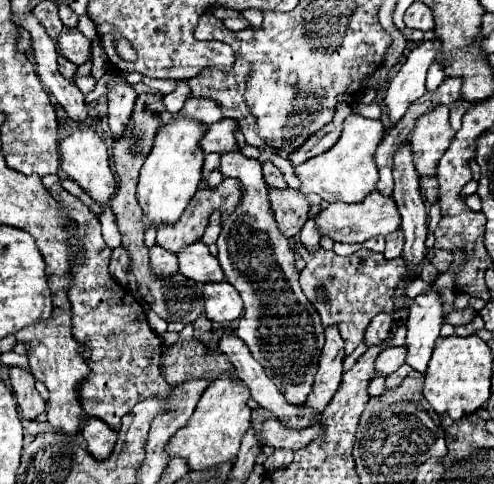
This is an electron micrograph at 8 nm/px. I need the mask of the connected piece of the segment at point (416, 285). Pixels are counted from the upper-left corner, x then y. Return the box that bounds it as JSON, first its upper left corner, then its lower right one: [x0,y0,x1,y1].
[406,278,429,299]

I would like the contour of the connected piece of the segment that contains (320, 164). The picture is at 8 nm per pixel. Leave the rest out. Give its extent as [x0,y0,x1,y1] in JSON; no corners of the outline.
[296,114,384,202]

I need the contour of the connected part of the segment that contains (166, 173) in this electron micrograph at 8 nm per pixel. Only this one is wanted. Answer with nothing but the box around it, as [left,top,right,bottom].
[138,114,206,226]

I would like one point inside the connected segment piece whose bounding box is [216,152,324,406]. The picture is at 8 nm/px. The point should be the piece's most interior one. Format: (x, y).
(283, 331)

